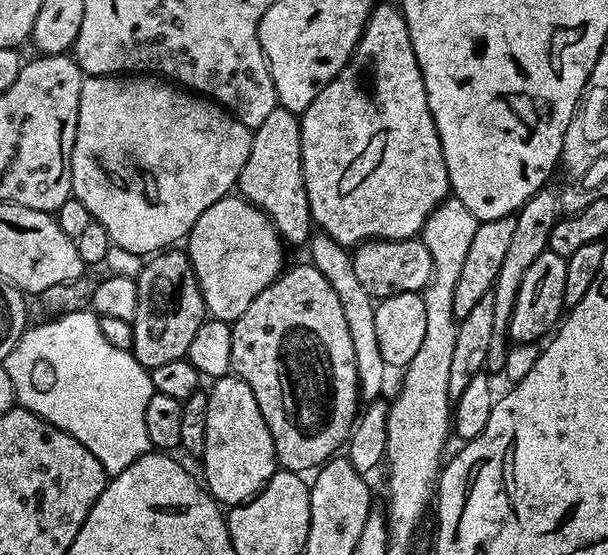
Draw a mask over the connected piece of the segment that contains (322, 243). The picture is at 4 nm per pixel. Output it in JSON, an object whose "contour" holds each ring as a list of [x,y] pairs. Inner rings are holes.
{"contour":[[[316,231],[309,241],[311,248],[310,263],[314,264],[321,274],[325,274],[325,282],[333,286],[337,298],[341,301],[341,311],[345,313],[345,322],[349,325],[349,338],[353,341],[353,354],[357,362],[357,378],[359,379],[359,395],[364,401],[380,399],[383,383],[387,380],[389,369],[381,358],[381,349],[377,346],[377,322],[375,321],[376,301],[361,286],[357,273],[353,270],[352,253],[343,245],[333,242],[324,232]]]}

